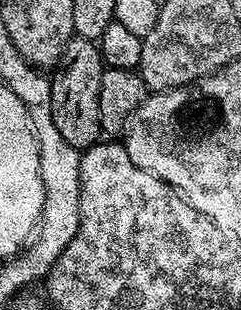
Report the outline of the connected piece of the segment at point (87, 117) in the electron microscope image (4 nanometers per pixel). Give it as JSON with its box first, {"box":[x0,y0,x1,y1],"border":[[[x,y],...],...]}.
{"box":[50,36,104,152],"border":[[[77,36],[68,40],[64,52],[58,57],[57,66],[53,67],[50,87],[52,88],[52,120],[56,129],[68,144],[72,144],[79,152],[85,152],[95,145],[103,137],[102,125],[100,124],[100,80],[104,63],[102,51],[97,41]]]}

